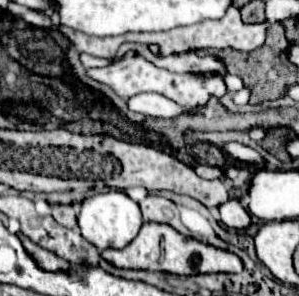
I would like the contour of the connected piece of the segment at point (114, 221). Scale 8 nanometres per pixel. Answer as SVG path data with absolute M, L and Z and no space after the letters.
M109 190L105 194L95 194L81 204L79 214L79 228L85 240L89 240L99 252L107 248L125 248L141 228L141 210L139 204L133 202L125 192Z

